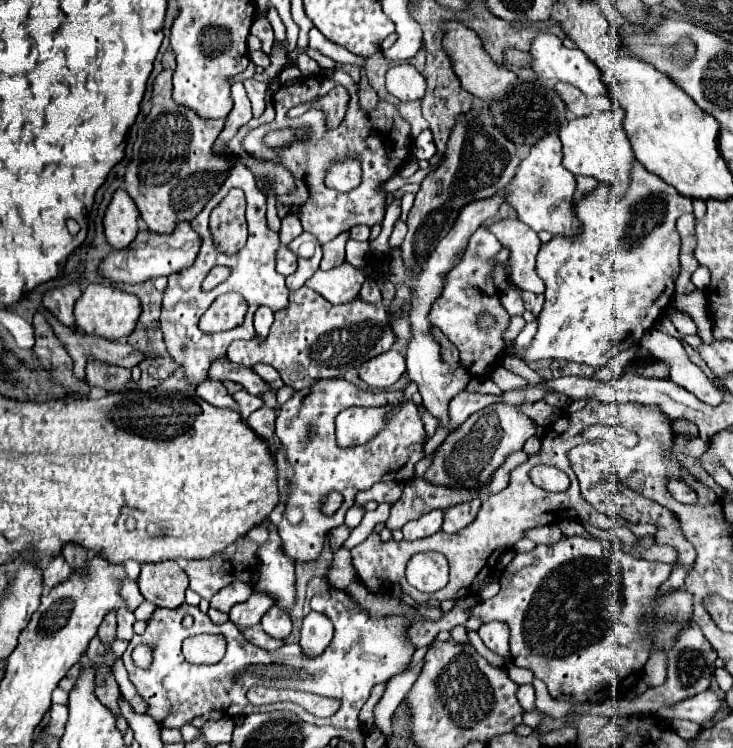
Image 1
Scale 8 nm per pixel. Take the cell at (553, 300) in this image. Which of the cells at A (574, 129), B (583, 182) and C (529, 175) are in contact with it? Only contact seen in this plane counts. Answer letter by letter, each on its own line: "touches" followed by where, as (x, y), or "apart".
A: touches (627, 186)
B: touches (589, 190)
C: touches (576, 220)

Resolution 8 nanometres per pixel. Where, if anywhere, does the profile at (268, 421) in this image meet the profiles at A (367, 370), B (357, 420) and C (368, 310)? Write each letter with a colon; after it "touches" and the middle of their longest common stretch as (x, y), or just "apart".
A: apart
B: apart
C: apart

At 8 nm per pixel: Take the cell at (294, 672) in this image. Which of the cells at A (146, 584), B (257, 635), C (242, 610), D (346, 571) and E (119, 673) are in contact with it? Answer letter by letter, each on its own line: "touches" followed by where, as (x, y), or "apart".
A: touches (170, 608)
B: touches (258, 646)
C: touches (233, 624)
D: touches (337, 588)
E: touches (128, 677)

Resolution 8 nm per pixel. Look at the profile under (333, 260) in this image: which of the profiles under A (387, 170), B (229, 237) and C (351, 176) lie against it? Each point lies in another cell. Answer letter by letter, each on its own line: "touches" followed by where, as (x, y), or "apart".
A: touches (335, 236)
B: apart
C: apart

